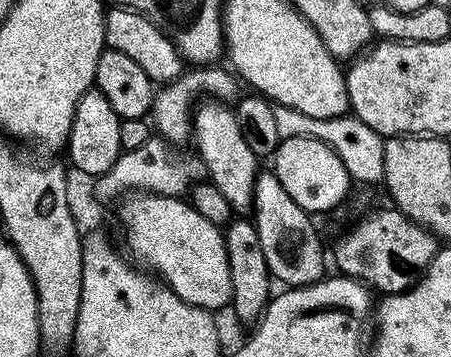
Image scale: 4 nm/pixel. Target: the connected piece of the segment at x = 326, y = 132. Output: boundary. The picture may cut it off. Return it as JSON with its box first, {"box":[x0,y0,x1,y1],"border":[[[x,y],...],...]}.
{"box":[274,105,384,184],"border":[[[276,105],[274,110],[277,134],[280,139],[288,140],[291,137],[313,136],[326,142],[339,158],[345,163],[352,181],[371,184],[380,183],[384,174],[384,137],[372,127],[365,125],[354,115],[348,114],[337,119],[313,119],[300,111],[289,107]]]}

